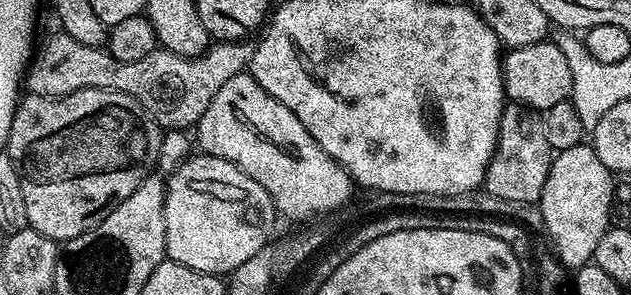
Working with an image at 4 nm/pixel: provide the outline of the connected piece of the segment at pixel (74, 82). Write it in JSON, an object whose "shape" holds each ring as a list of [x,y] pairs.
{"shape":[[[55,33],[44,44],[35,48],[31,63],[26,72],[26,87],[31,94],[55,97],[69,95],[78,89],[106,89],[126,93],[126,97],[134,97],[150,113],[155,123],[169,131],[184,131],[195,128],[199,123],[202,113],[210,109],[218,89],[230,81],[230,77],[241,74],[251,64],[253,44],[248,41],[239,43],[213,42],[202,55],[196,55],[193,59],[184,57],[173,51],[157,49],[146,53],[142,61],[118,61],[104,47],[94,45],[82,45],[82,41],[74,41],[74,37],[63,33]]]}

